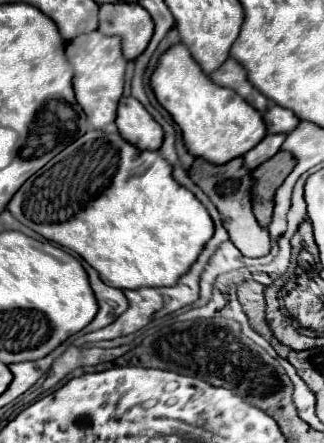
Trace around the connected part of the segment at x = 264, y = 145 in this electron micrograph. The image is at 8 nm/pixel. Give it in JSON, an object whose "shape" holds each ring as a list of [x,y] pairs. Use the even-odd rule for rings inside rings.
{"shape":[[[268,133],[268,135],[256,145],[256,149],[250,149],[250,153],[244,153],[244,155],[242,155],[242,161],[244,161],[246,169],[254,169],[254,167],[258,167],[260,163],[268,161],[274,153],[280,151],[282,141],[284,141],[284,135],[282,135],[282,133],[274,133],[274,135]]]}

